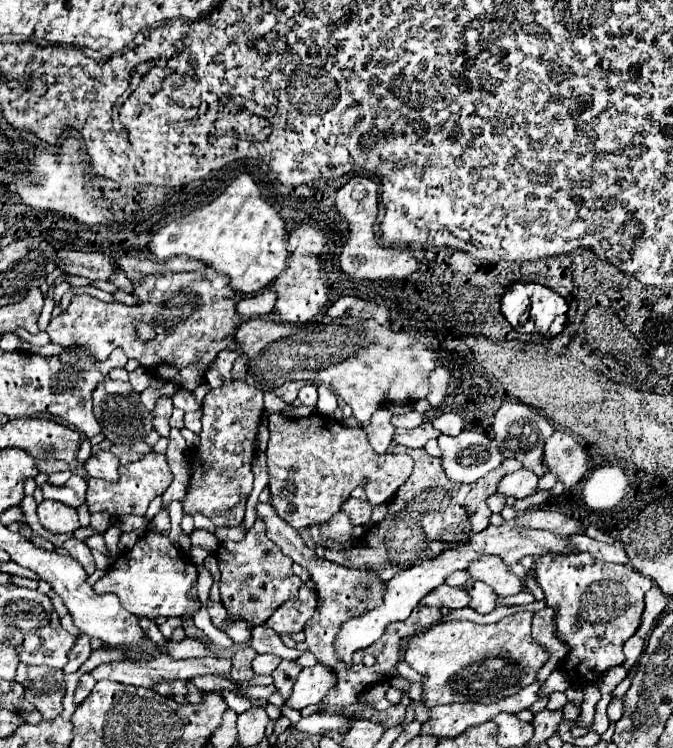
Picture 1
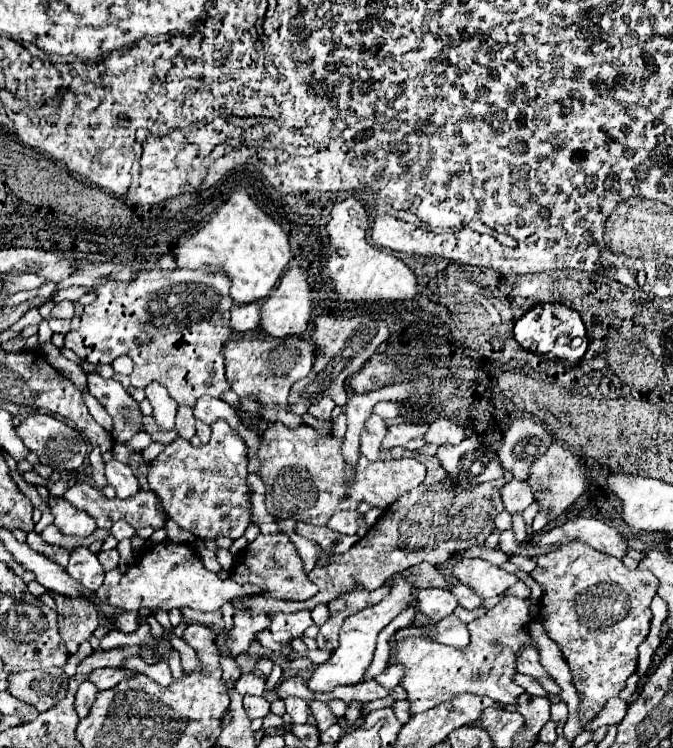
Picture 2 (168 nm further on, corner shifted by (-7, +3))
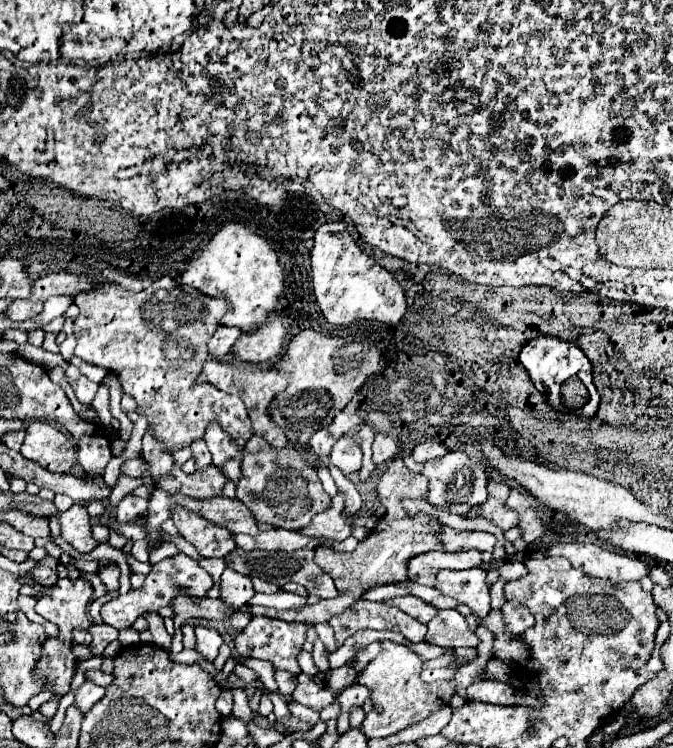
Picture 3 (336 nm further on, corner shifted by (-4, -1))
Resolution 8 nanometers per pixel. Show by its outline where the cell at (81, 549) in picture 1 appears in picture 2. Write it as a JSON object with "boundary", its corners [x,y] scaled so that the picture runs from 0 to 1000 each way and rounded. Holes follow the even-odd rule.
{"boundary":[[[123,730],[105,738],[100,765],[135,791],[144,791],[156,775],[156,759],[147,754],[144,743],[135,741],[132,733],[123,733]]]}

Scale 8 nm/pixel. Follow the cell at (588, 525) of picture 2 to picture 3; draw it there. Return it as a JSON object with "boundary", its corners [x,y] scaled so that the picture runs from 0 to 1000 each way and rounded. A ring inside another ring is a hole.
{"boundary":[[[835,725],[811,733],[808,743],[841,743],[850,757],[862,757],[871,767],[886,773],[903,773],[909,778],[951,775],[963,767],[963,754],[939,746],[909,730],[892,730],[880,725]]]}

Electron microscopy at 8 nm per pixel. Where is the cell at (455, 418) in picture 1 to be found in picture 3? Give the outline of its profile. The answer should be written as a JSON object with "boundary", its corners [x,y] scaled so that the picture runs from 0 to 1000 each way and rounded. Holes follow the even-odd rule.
{"boundary":[[[639,586],[633,591],[624,591],[615,602],[612,602],[612,612],[624,620],[648,612],[648,610],[660,610],[666,604],[666,599],[660,596],[660,591],[654,586]]]}

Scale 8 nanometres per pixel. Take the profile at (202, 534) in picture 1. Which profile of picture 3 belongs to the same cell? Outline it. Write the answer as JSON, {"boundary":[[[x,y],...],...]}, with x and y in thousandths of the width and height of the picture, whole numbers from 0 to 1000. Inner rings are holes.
{"boundary":[[[336,759],[327,773],[327,802],[339,805],[342,810],[366,810],[374,799],[374,778],[368,770],[360,770],[348,765],[345,759]]]}

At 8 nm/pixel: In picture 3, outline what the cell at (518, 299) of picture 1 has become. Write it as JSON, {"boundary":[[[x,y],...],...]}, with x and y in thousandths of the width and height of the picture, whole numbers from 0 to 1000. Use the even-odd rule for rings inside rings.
{"boundary":[[[799,449],[799,452],[790,452],[785,455],[776,468],[773,468],[773,484],[776,489],[785,495],[793,516],[802,521],[802,524],[811,524],[817,529],[817,540],[826,545],[826,548],[835,548],[835,537],[832,537],[832,516],[844,508],[844,505],[853,505],[859,503],[865,508],[865,513],[871,516],[874,521],[874,532],[865,543],[865,556],[868,559],[877,559],[886,553],[889,548],[889,537],[892,537],[892,529],[880,513],[880,487],[877,481],[871,479],[871,473],[862,468],[862,463],[856,463],[856,457],[847,457],[847,455],[835,455],[835,452],[826,452],[826,449]]]}

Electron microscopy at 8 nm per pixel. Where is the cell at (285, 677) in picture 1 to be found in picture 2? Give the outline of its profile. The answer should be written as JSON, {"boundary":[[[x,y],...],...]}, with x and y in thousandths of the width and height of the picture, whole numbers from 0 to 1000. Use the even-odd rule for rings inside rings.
{"boundary":[[[459,939],[459,947],[465,952],[465,960],[471,965],[474,979],[483,979],[492,968],[501,965],[501,957],[489,949],[489,944],[483,939]]]}

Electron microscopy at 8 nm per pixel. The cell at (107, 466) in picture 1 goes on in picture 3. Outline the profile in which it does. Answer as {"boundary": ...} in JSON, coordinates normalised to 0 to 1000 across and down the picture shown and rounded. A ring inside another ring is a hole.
{"boundary":[[[187,660],[178,668],[178,674],[172,676],[172,693],[187,695],[187,698],[190,698],[190,693],[202,695],[202,687],[217,687],[217,679],[220,679],[217,666],[208,666],[202,660]]]}

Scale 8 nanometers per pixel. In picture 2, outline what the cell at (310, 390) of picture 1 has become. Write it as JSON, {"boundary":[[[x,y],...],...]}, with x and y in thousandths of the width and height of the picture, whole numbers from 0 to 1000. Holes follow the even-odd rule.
{"boundary":[[[477,532],[468,543],[459,545],[459,553],[471,561],[480,561],[480,564],[489,564],[492,561],[492,548],[498,545],[498,537],[489,535],[489,532]]]}

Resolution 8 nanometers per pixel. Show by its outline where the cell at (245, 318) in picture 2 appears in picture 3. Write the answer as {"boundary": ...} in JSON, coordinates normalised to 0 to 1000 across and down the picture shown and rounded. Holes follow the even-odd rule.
{"boundary":[[[324,436],[321,447],[318,447],[318,449],[312,452],[312,457],[309,457],[312,473],[315,473],[318,479],[336,476],[336,473],[345,468],[345,463],[348,463],[348,457],[354,455],[357,447],[360,447],[360,444],[351,441],[351,439],[342,439],[342,436]]]}

